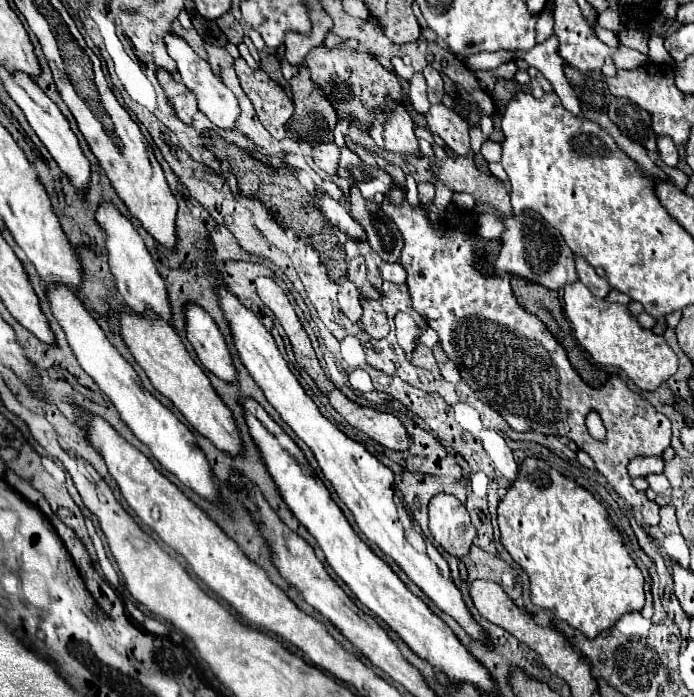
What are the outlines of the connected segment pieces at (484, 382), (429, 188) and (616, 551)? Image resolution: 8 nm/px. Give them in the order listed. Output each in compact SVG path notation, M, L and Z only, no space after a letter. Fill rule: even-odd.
M385 199L381 205L382 212L396 223L404 238L404 246L400 252L398 262L406 270L406 284L408 292L412 298L412 308L428 322L432 330L436 330L440 338L440 346L446 352L446 356L456 364L460 370L462 380L474 390L474 394L488 406L492 406L516 432L542 432L542 434L552 434L552 436L568 436L574 440L584 452L590 454L594 460L598 472L606 476L606 480L614 486L614 490L634 508L634 512L640 512L647 527L656 526L660 522L660 507L656 502L646 498L646 492L640 492L632 486L632 478L626 470L628 462L638 456L658 456L670 446L672 430L670 430L670 420L658 412L650 402L646 402L640 394L632 392L628 384L612 376L604 386L588 386L578 372L572 368L568 362L566 350L556 342L556 338L548 332L544 322L536 318L534 314L524 312L524 308L518 304L512 288L510 288L510 276L508 274L496 274L488 272L482 262L480 248L476 248L474 236L470 226L466 230L460 226L458 218L442 216L440 224L432 224L430 218L426 216L426 210L418 206L410 206L405 199L400 206L394 204L389 199ZM588 412L598 412L606 430L608 438L606 440L594 440L588 430L586 430L586 414Z
M418 183L419 199L422 204L433 203L435 197L435 187L431 183Z
M526 458L520 464L518 478L498 504L498 526L504 548L530 576L532 602L540 608L552 610L556 618L570 626L580 628L584 636L596 638L602 630L612 628L626 612L642 610L644 576L624 548L620 534L612 528L606 508L588 490L562 476L544 460Z

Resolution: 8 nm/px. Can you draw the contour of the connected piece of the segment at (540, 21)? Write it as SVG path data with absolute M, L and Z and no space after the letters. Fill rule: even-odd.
M542 10L537 18L536 23L536 42L542 43L546 38L552 36L552 26L554 26L554 20L552 20L552 14L548 14L546 10Z

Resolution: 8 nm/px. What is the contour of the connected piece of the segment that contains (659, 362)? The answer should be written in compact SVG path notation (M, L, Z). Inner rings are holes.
M580 280L564 286L562 298L578 342L592 354L598 364L614 364L622 368L640 390L656 390L676 372L678 358L674 350L666 344L662 336L642 328L638 320L630 314L628 306L592 296L592 292Z

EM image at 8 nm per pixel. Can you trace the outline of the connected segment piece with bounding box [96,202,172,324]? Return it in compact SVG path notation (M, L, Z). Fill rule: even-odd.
M104 202L96 210L96 222L102 226L102 230L106 234L110 270L116 278L118 292L122 294L126 306L138 316L146 316L146 312L150 310L158 318L162 318L164 322L172 324L172 308L170 308L170 302L168 302L166 282L164 282L164 278L160 278L160 272L156 270L156 264L152 262L152 256L146 250L142 238L134 230L134 226L114 208L112 202Z

